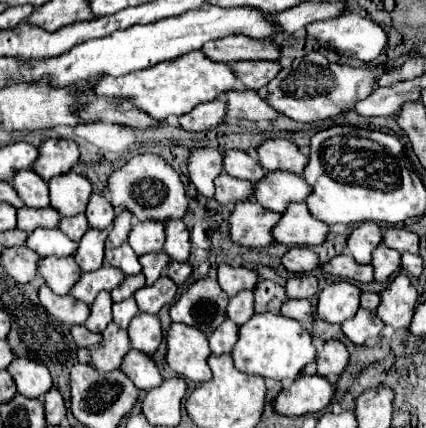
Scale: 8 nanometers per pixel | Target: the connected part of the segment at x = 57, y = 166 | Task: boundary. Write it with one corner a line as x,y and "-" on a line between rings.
57,138
45,140
39,146
39,152
41,156
37,158
37,164
33,166
33,170
45,182
49,182
55,176
71,172
71,168
79,160
79,148
73,140
57,140

